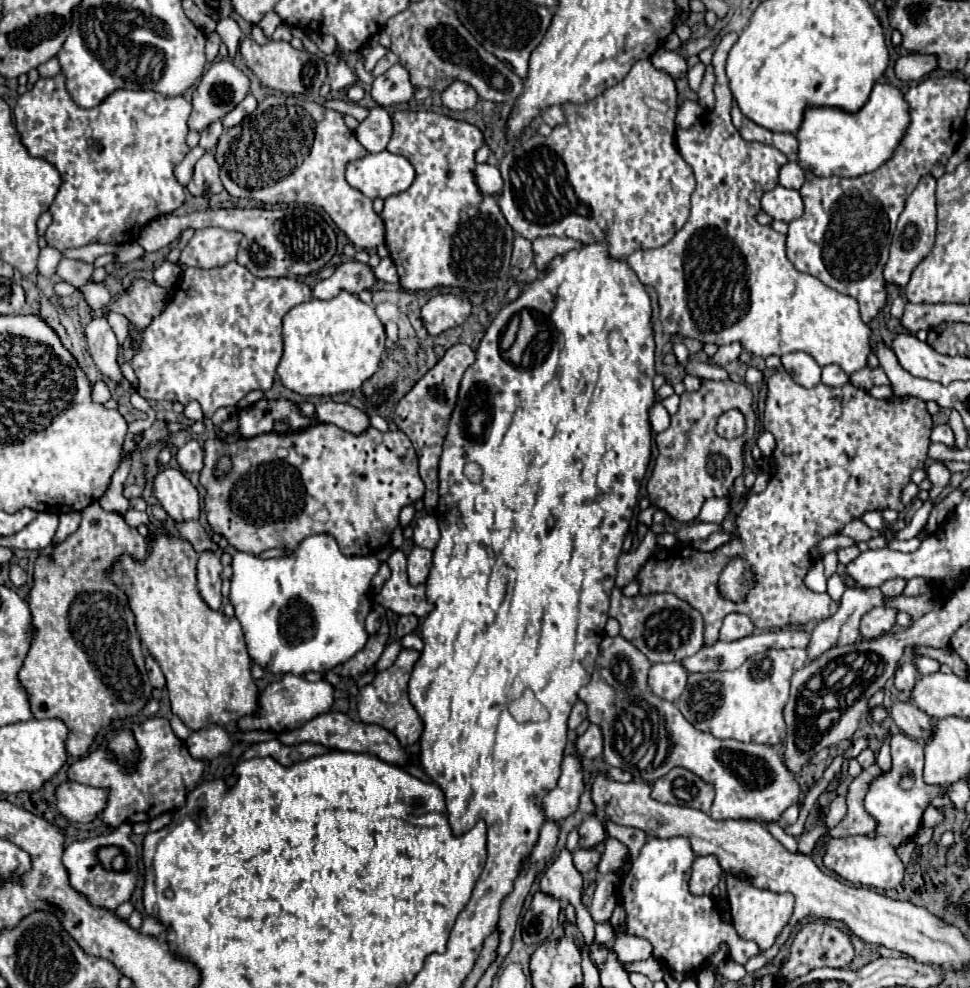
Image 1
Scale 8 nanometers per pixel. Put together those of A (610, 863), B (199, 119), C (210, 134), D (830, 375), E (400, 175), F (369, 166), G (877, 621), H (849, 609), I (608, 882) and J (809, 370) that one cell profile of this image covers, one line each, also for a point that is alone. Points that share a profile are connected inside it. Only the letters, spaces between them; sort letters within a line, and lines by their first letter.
A
B
C
D
E F
G
H
I
J

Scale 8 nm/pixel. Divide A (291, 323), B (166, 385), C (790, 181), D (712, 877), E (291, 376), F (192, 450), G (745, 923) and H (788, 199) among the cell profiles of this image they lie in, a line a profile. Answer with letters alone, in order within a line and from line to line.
A E
B
C
D
F
G
H

